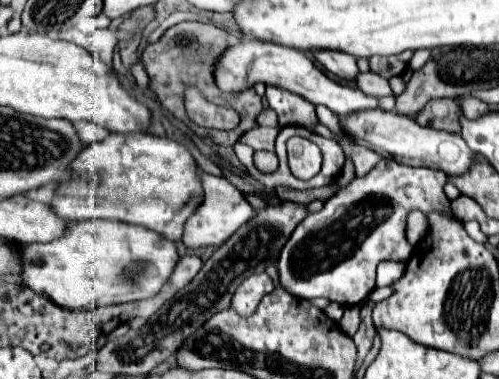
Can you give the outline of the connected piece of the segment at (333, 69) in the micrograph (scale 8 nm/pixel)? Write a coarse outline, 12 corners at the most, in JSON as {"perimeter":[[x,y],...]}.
{"perimeter":[[323,50],[315,58],[343,80],[359,74],[357,58]]}

